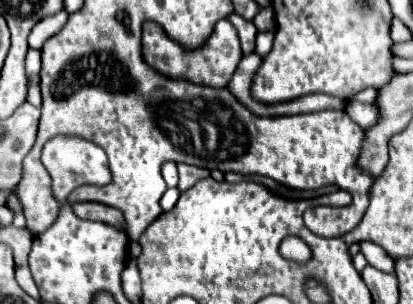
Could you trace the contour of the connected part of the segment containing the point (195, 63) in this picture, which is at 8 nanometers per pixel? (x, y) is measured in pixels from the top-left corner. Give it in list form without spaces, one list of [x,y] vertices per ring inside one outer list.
[[[220,20],[208,38],[208,42],[198,48],[198,50],[184,50],[176,42],[172,42],[160,28],[158,24],[144,24],[142,32],[142,46],[144,46],[144,60],[154,66],[154,70],[170,76],[170,78],[188,78],[192,82],[200,84],[210,84],[214,88],[222,88],[230,82],[234,68],[238,66],[242,58],[238,34],[230,20]]]

